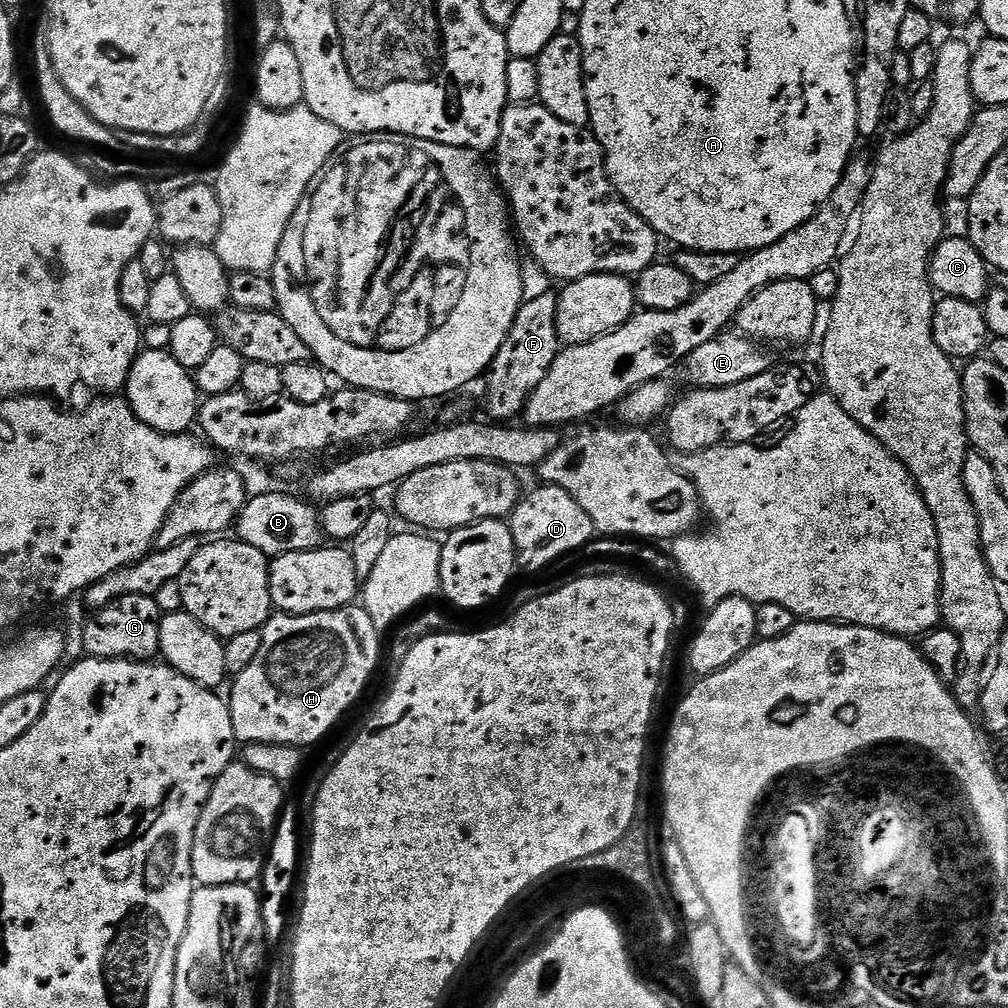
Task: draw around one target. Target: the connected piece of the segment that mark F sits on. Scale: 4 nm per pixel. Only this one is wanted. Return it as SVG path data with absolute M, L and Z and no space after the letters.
M555 291L542 294L542 298L525 300L514 318L514 326L510 326L510 334L506 334L506 342L502 342L502 350L494 354L492 365L483 377L484 408L488 411L487 419L492 422L510 422L514 416L523 413L530 394L546 378L550 366L562 351L558 338L556 315L558 314L558 296Z

